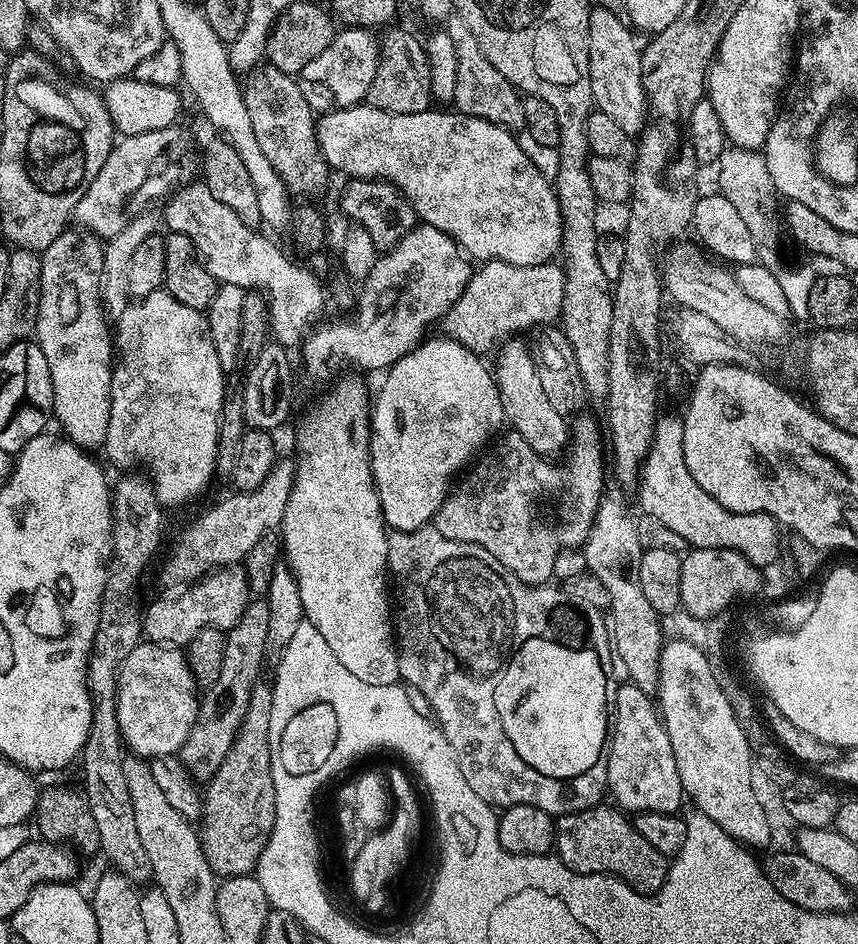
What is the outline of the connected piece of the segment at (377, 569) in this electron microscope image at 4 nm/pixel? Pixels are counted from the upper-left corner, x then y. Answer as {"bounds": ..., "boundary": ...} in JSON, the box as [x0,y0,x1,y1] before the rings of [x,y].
{"bounds":[278,375,400,686],"boundary":[[[341,375],[336,385],[333,386],[332,389],[329,390],[328,393],[325,394],[324,397],[321,398],[320,404],[316,404],[312,408],[312,413],[309,414],[308,417],[305,418],[304,421],[300,424],[300,429],[296,432],[296,452],[300,455],[300,460],[298,459],[298,467],[296,470],[296,477],[294,478],[294,486],[290,490],[290,498],[286,502],[286,512],[284,517],[282,518],[282,522],[280,523],[278,532],[282,537],[282,552],[283,555],[287,558],[286,560],[287,567],[292,569],[292,573],[294,574],[294,578],[298,582],[298,590],[302,594],[302,606],[304,607],[304,614],[307,620],[307,623],[310,623],[314,626],[314,630],[318,630],[318,634],[322,634],[322,638],[326,638],[326,642],[330,646],[330,650],[334,650],[334,658],[338,658],[338,662],[342,662],[342,666],[346,666],[346,670],[350,670],[350,674],[354,674],[354,678],[359,678],[361,682],[366,682],[370,686],[390,686],[391,684],[397,683],[400,680],[400,658],[398,655],[398,644],[394,639],[394,624],[393,624],[393,616],[394,616],[394,604],[390,599],[390,573],[388,571],[388,534],[389,529],[386,527],[384,523],[384,515],[382,514],[382,510],[380,509],[380,499],[376,497],[376,483],[374,482],[374,478],[372,477],[372,459],[370,458],[370,450],[368,449],[368,441],[370,439],[370,392],[368,396],[368,388],[363,384],[360,380],[355,380],[352,376],[344,376]]]}

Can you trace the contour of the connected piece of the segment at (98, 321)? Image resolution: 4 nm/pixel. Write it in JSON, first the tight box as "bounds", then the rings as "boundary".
{"bounds":[34,230,114,450],"boundary":[[[65,230],[40,256],[40,305],[34,333],[35,343],[46,354],[50,366],[50,382],[54,386],[55,423],[60,423],[63,435],[85,450],[104,447],[106,426],[110,426],[110,394],[112,393],[112,366],[114,363],[114,336],[100,302],[102,254],[104,245],[99,236],[83,230]]]}

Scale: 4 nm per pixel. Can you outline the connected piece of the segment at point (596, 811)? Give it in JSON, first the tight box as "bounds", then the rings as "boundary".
{"bounds":[555,807,669,892],"boundary":[[[604,807],[568,812],[559,817],[555,821],[555,855],[575,872],[603,872],[625,880],[635,892],[657,892],[668,877],[669,861],[642,838],[633,821],[619,807]]]}

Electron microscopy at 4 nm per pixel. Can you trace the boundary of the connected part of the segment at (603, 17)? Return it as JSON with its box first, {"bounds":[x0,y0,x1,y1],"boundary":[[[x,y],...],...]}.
{"bounds":[588,7,649,134],"boundary":[[[593,7],[588,14],[588,57],[590,86],[595,107],[610,114],[622,130],[636,134],[645,127],[649,115],[648,100],[642,86],[641,45],[636,45],[633,29],[610,9]]]}

